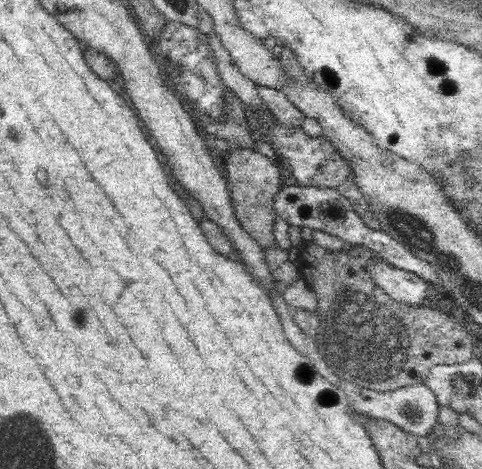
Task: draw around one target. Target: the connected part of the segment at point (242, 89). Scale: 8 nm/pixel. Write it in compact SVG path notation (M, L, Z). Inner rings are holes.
M214 34L208 35L208 43L213 51L213 56L215 56L215 64L217 64L217 69L226 88L233 92L253 113L263 109L264 101L258 94L257 86L241 75L231 54L225 50L219 37Z

